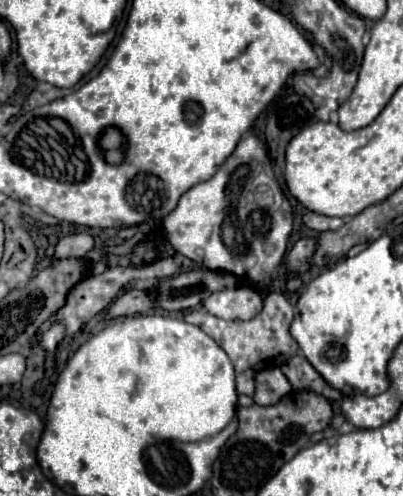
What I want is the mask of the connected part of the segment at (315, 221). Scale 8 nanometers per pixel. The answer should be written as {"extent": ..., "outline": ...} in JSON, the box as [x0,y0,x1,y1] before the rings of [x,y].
{"extent":[302,213,344,233],"outline":[[[306,213],[306,215],[302,217],[302,221],[304,221],[306,227],[310,227],[310,229],[314,229],[314,231],[318,231],[318,233],[336,231],[336,229],[340,229],[340,227],[344,225],[342,219],[338,219],[338,217],[328,217],[328,215],[320,215],[320,213]]]}

